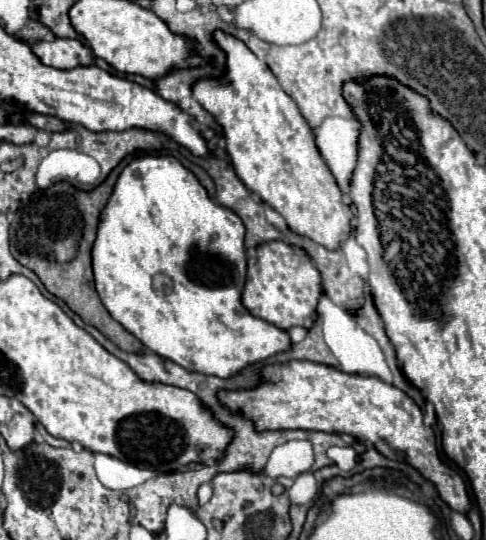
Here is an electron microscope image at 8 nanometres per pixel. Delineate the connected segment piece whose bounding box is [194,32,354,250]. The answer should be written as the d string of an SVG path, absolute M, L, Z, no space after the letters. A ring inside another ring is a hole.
M216 32L214 40L220 44L220 48L228 56L228 72L222 80L204 80L194 86L194 98L218 120L218 124L224 128L226 136L226 148L232 156L232 164L236 170L236 176L250 188L252 194L262 198L268 206L272 206L290 226L292 232L306 236L314 240L316 244L322 244L328 250L340 250L342 242L350 238L352 234L352 210L342 200L342 192L338 184L334 184L334 176L330 168L326 168L326 162L322 160L312 130L306 122L306 118L300 114L294 100L280 88L278 80L270 72L270 68L260 62L244 42L236 40L234 36L228 36L224 32Z

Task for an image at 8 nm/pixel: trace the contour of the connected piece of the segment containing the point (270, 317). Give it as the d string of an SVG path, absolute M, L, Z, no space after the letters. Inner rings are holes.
M282 240L260 244L256 254L248 258L248 278L242 292L242 304L252 316L262 318L268 324L284 330L292 326L304 326L304 322L314 316L322 292L322 276L312 258L296 252Z

